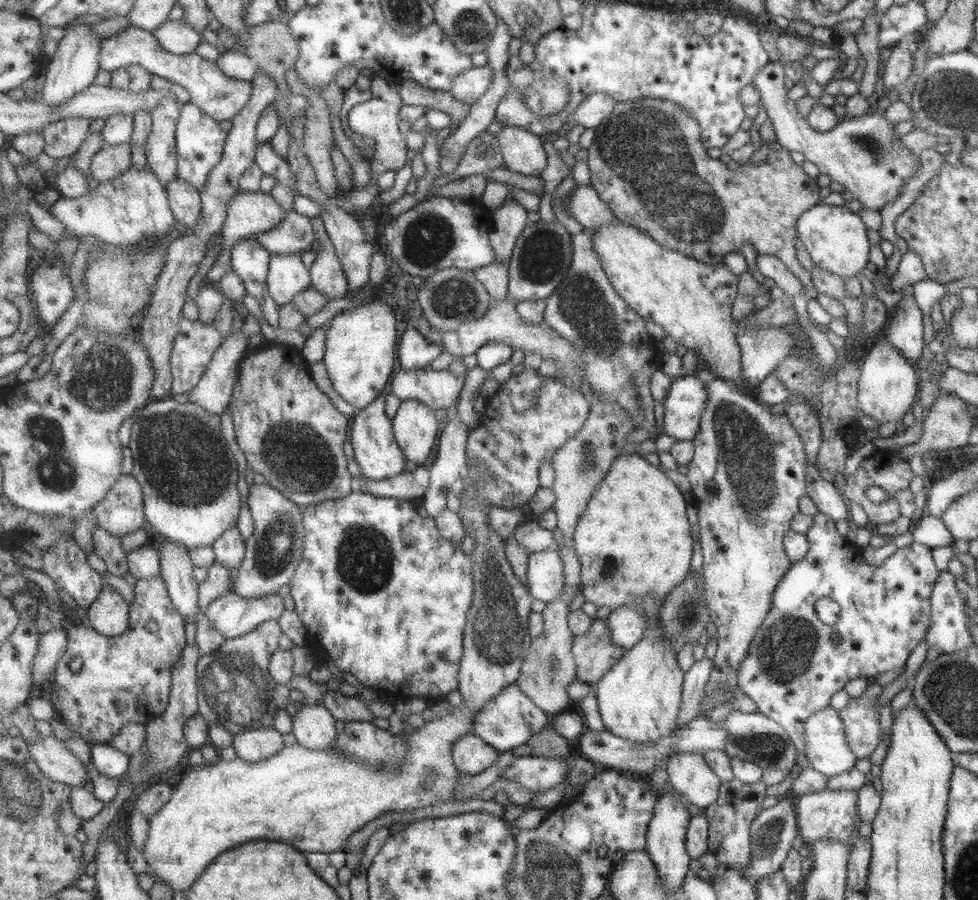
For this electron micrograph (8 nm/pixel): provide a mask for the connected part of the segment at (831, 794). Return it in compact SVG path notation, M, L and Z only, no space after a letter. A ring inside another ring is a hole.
M859 789L856 790L828 790L799 795L796 798L798 826L805 842L817 841L819 838L833 838L847 842L852 836L858 806Z

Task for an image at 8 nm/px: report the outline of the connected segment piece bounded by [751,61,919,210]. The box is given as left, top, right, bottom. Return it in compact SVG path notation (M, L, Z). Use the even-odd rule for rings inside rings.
M770 61L751 80L751 85L760 93L757 105L766 110L778 144L791 152L804 154L805 160L813 162L822 174L842 184L862 207L874 210L894 202L902 185L919 169L917 152L904 147L900 138L894 139L893 128L896 123L890 124L880 109L860 117L848 117L848 120L840 120L832 130L818 132L800 116L797 103L789 99L784 74L784 63Z

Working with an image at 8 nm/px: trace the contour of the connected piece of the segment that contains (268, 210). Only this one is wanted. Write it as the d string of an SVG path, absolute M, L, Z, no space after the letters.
M240 190L240 195L234 199L234 203L230 207L230 212L228 212L228 222L224 224L224 230L221 232L223 237L221 250L211 269L205 276L206 282L218 285L225 275L234 272L234 266L232 264L233 248L241 240L250 239L255 234L264 234L280 228L289 217L290 211L284 208L271 194L262 191L246 193L244 190Z

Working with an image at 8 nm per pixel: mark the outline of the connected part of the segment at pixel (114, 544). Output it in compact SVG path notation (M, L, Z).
M101 526L94 532L96 537L97 554L103 559L107 566L107 571L123 577L131 572L129 552L124 548L123 538L108 532Z

